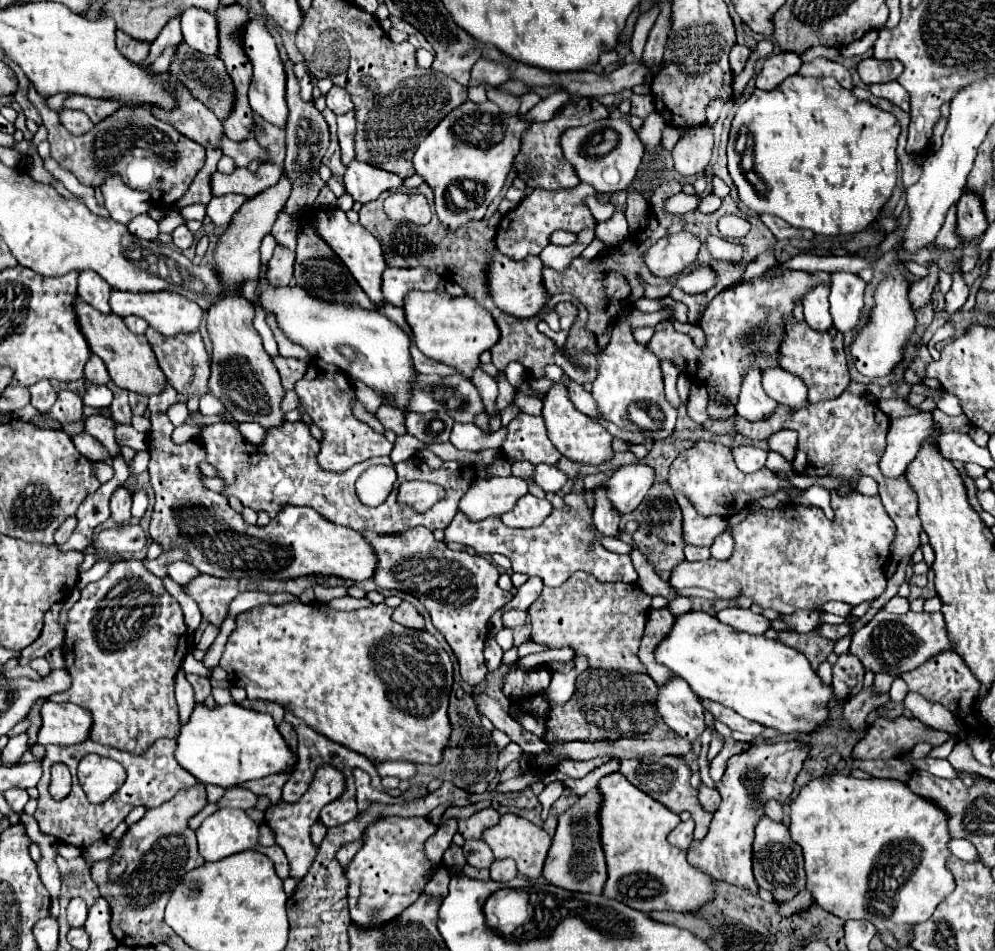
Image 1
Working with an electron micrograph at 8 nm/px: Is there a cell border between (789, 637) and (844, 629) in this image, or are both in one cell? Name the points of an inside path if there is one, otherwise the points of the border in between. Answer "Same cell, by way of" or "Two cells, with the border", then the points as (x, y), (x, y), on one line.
Two cells, with the border (819, 629), (819, 633), (822, 636), (825, 636), (830, 640), (836, 641)

